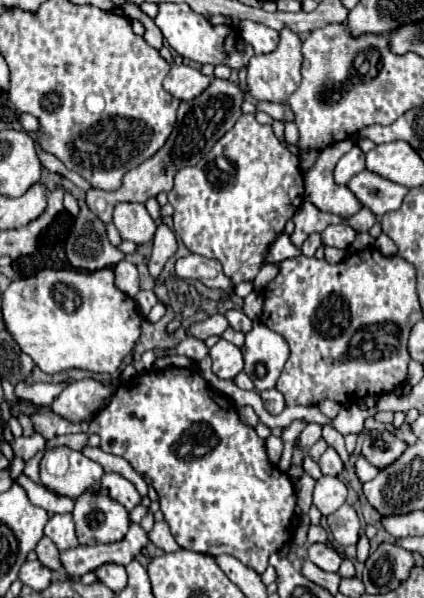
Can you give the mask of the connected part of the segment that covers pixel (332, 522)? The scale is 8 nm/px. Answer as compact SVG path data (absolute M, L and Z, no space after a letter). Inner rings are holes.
M342 504L336 512L332 512L328 516L328 526L332 536L336 538L338 544L342 546L350 546L358 542L358 530L360 530L360 522L358 522L358 514L350 504Z

